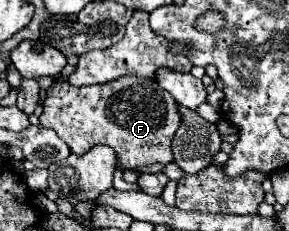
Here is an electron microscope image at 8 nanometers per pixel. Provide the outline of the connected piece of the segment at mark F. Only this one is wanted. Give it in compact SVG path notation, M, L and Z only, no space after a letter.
M120 77L108 85L88 87L54 81L46 91L40 125L54 129L76 155L86 153L92 145L108 145L116 151L122 169L138 169L174 161L170 143L180 127L180 113L174 97L146 77Z

